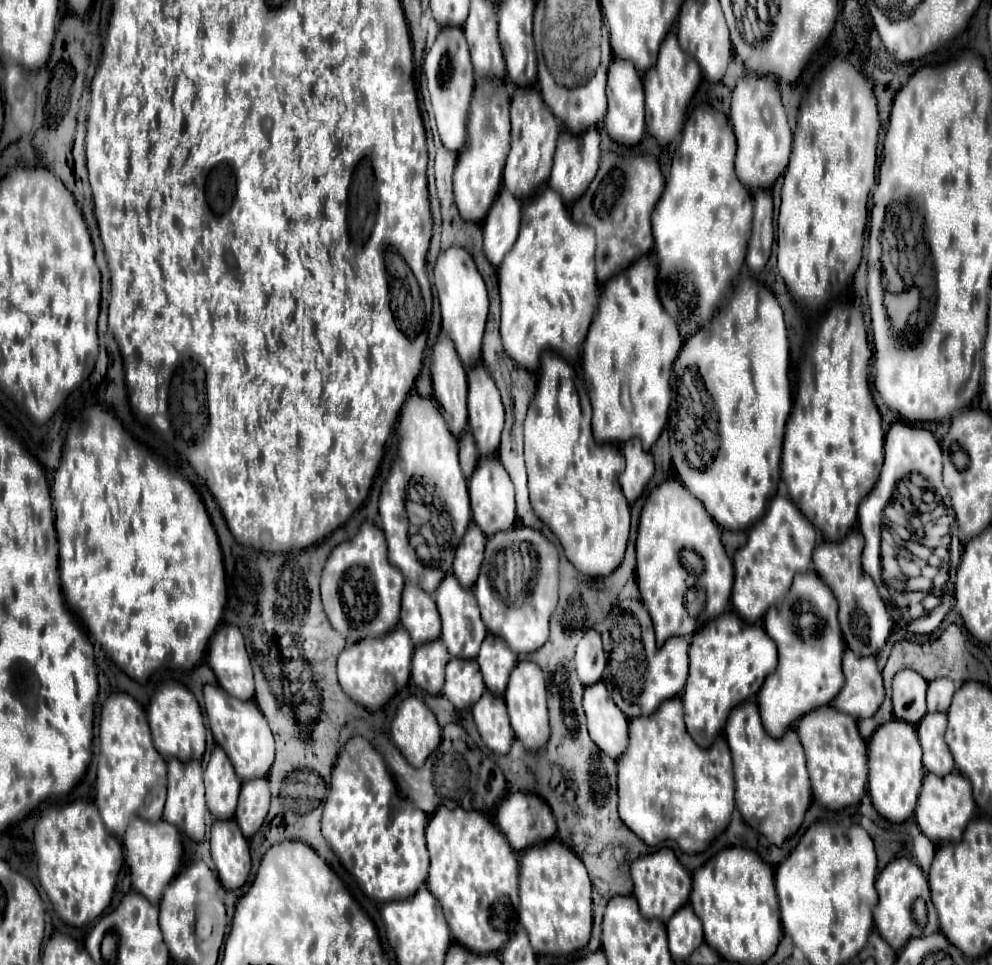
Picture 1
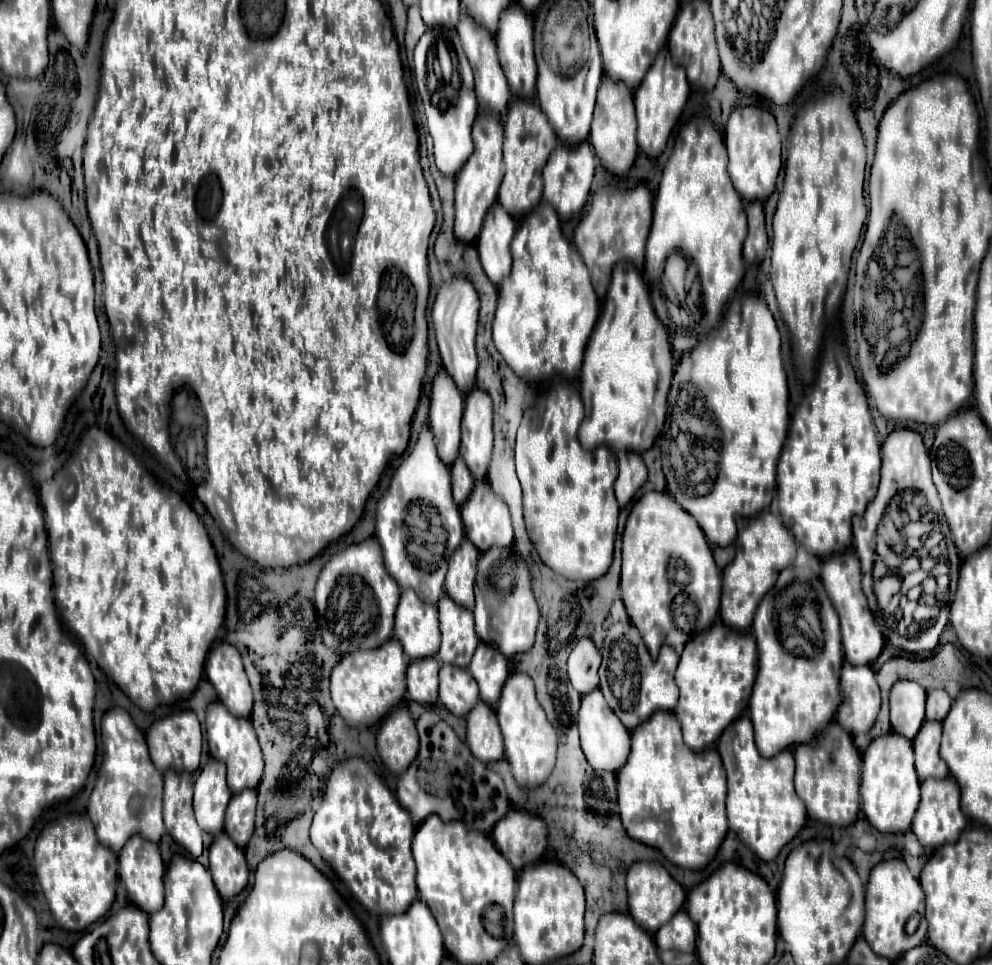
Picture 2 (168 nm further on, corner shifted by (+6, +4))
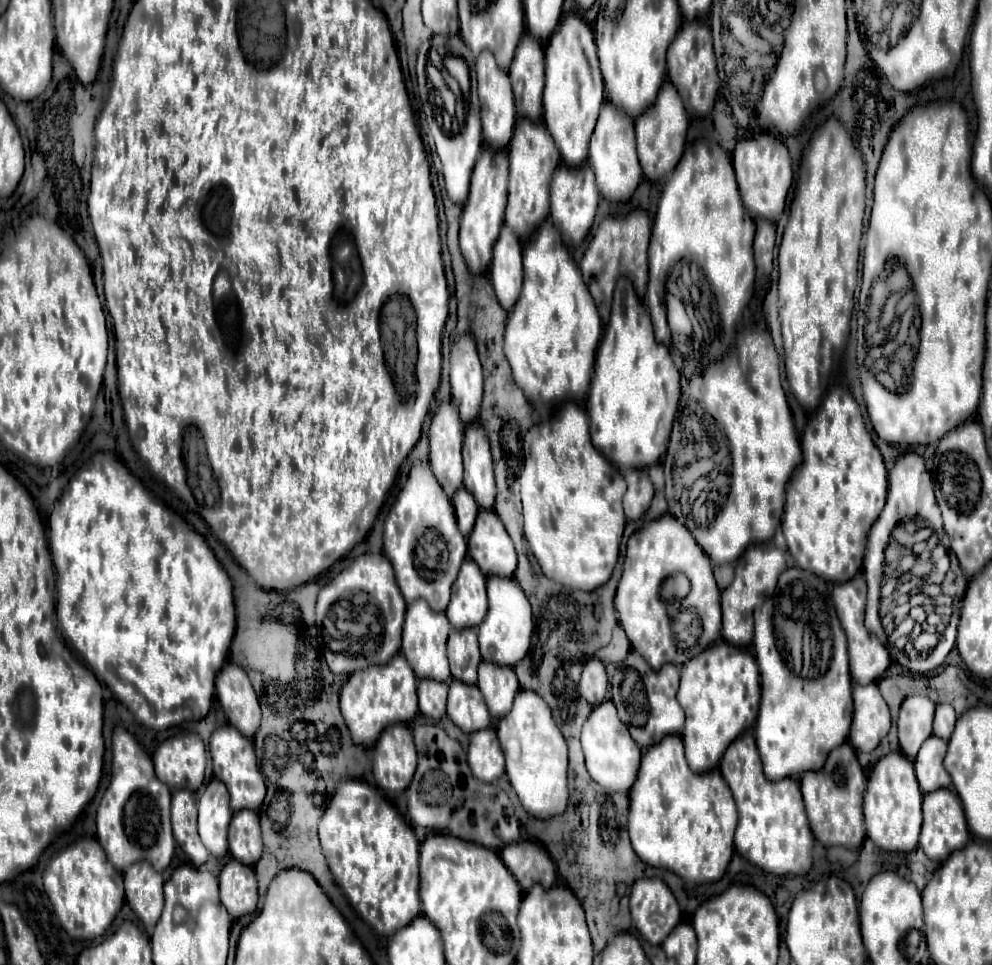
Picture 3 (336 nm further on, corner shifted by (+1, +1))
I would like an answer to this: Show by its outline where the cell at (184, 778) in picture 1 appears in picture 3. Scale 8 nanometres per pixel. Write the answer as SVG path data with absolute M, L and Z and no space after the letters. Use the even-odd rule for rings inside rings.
M179 788L173 792L171 826L177 844L183 848L183 852L191 858L195 866L201 866L209 858L209 852L197 834L197 806L195 794L191 790Z

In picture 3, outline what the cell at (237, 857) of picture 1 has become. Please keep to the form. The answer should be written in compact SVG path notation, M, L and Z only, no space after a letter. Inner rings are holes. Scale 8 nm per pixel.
M231 858L219 874L221 904L233 918L241 918L257 908L257 880L255 872L247 864Z

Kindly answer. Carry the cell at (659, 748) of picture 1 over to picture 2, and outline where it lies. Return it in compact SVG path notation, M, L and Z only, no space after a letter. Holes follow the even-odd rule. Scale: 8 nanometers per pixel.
M658 711L646 723L642 723L632 733L632 751L626 765L616 775L618 781L618 807L622 825L634 841L640 841L648 847L660 849L660 853L678 867L700 869L706 867L718 853L726 833L726 771L718 757L716 749L710 749L710 755L696 755L682 741L680 725L674 713Z

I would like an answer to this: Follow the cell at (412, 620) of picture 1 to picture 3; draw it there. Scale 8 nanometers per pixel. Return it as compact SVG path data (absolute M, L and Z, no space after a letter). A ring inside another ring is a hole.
M415 600L415 604L407 606L401 650L407 656L407 662L411 664L417 678L423 678L423 676L431 676L433 680L451 678L447 654L445 654L445 642L447 642L449 632L451 632L451 624L449 624L445 612L433 612L425 600Z

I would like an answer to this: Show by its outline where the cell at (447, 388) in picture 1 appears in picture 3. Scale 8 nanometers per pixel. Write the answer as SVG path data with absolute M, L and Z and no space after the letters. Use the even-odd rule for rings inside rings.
M443 400L429 428L429 460L431 468L443 484L447 496L463 486L463 422L453 400Z

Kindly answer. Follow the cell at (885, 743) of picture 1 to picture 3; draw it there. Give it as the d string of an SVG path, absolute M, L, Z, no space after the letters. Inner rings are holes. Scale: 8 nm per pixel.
M889 752L873 766L863 796L867 836L887 852L915 850L921 832L921 802L923 802L923 794L915 778L913 762L903 752Z

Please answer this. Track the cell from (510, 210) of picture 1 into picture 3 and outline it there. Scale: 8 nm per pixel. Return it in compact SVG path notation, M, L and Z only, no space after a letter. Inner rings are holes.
M507 226L501 228L501 234L493 246L489 278L501 306L505 310L511 310L511 304L515 304L515 300L519 298L519 288L523 284L523 266L521 266L521 240Z

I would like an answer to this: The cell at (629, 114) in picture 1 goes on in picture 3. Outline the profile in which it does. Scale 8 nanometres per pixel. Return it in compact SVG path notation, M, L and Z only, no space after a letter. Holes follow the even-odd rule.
M609 100L603 104L601 114L597 118L595 132L591 136L589 146L589 164L597 178L599 192L611 202L625 202L631 198L635 188L641 182L641 164L637 158L637 144L635 144L635 122L623 110L619 110Z

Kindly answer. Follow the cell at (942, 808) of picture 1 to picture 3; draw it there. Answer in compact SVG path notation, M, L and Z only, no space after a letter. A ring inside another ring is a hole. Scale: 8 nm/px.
M939 788L923 796L923 828L919 836L919 846L923 848L927 858L943 862L953 850L963 848L969 842L969 836L971 834L963 816L961 800L951 788Z

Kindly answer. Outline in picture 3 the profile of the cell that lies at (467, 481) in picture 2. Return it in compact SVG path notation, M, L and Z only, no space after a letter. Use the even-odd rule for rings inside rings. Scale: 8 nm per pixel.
M461 486L453 496L453 506L455 506L459 530L463 532L463 536L469 536L471 524L475 524L475 512L479 512L479 506L477 506L473 494L465 486Z

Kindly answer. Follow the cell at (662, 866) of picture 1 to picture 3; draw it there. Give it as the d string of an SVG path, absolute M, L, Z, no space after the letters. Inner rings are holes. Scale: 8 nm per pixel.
M639 878L631 890L631 918L639 934L661 944L679 922L677 898L661 878Z

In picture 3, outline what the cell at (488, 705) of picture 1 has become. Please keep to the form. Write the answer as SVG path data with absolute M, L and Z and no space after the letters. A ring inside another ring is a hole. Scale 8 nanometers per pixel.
M493 726L471 734L467 760L475 776L479 776L479 780L493 782L505 772L505 756Z

